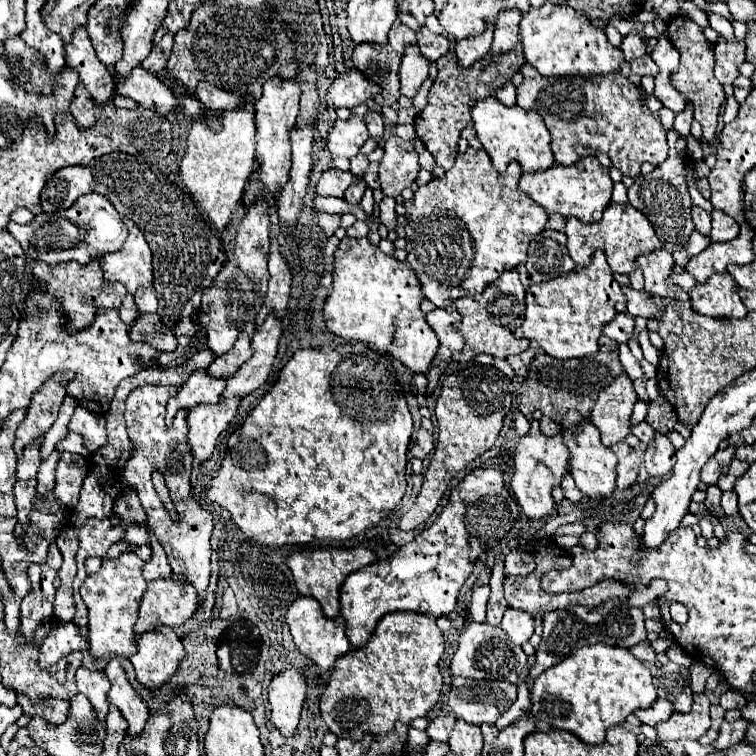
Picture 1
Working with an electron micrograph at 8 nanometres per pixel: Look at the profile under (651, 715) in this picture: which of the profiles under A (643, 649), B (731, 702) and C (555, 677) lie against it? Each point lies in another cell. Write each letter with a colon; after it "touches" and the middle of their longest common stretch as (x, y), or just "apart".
A: apart
B: apart
C: touches (646, 707)

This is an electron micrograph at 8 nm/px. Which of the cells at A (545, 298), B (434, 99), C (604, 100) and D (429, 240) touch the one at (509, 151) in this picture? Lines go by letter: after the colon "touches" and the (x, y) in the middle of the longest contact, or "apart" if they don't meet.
A: apart
B: touches (472, 106)
C: touches (544, 125)
D: touches (508, 164)

